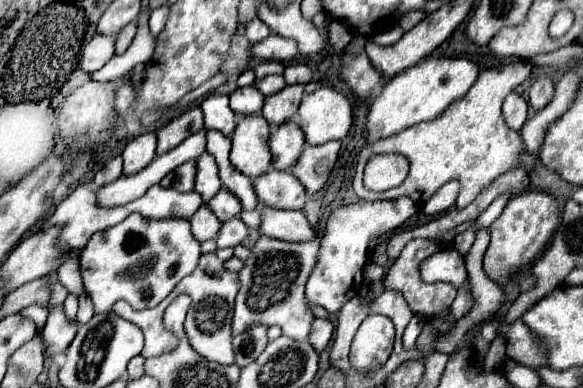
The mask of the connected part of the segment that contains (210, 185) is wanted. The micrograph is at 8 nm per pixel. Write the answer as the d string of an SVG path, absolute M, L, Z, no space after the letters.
M203 152L197 158L197 176L195 176L195 190L203 196L203 200L209 200L213 192L221 188L221 180L217 176L217 164L209 152Z

